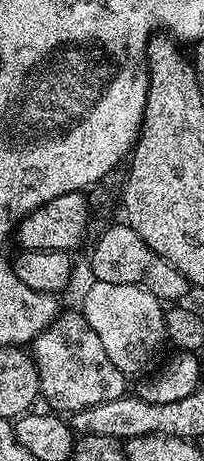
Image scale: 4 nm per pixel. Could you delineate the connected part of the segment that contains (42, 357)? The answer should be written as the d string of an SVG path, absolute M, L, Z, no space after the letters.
M58 313L57 317L31 343L33 363L39 372L40 397L50 402L57 412L72 412L94 406L100 402L110 402L126 397L127 375L107 357L99 336L87 324L84 314Z

